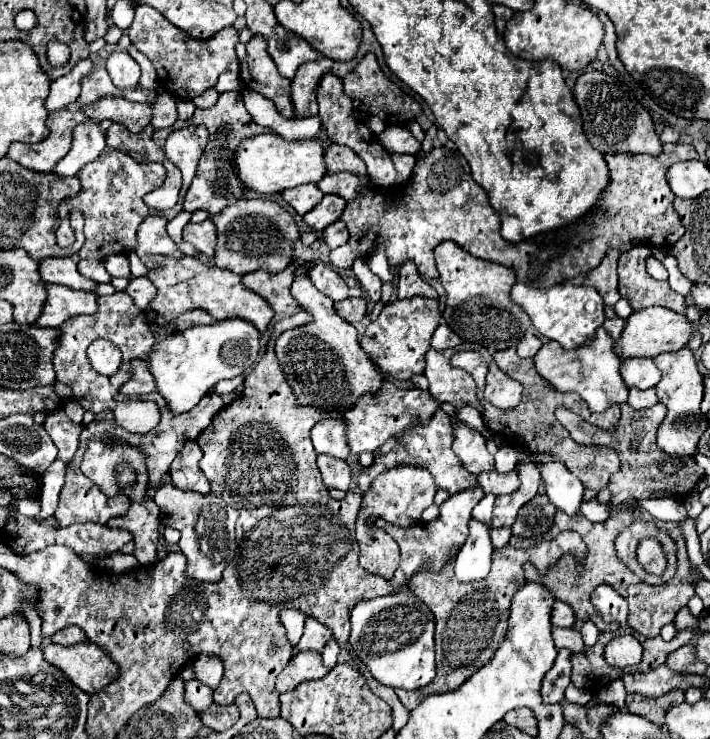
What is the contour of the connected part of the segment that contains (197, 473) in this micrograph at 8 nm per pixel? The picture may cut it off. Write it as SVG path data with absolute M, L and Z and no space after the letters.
M187 441L183 451L175 457L171 463L171 479L173 485L183 491L197 491L197 493L209 493L209 481L199 469L199 461L203 457L203 451L199 449L197 441Z

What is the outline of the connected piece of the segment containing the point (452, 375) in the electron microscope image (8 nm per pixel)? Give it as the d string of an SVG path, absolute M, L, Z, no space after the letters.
M463 343L455 349L445 349L445 351L435 351L429 349L425 359L427 359L427 367L425 367L425 377L429 379L429 391L437 401L447 401L447 403L455 403L455 407L463 407L467 403L477 405L479 399L475 397L475 381L473 377L451 365L451 355L455 351L465 351L465 349L473 349L477 351L477 345L471 343Z

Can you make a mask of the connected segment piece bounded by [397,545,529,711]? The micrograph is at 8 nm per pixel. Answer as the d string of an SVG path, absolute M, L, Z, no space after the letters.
M505 545L495 551L491 573L477 583L459 583L453 575L453 563L437 573L419 571L407 583L413 593L427 603L427 607L435 615L435 641L439 641L439 675L429 683L429 687L421 687L421 691L401 691L397 689L399 701L411 711L415 709L423 697L433 693L447 693L461 687L475 671L479 671L495 653L495 649L503 643L509 619L509 605L513 593L527 583L523 575L523 563L529 561L525 549L515 549Z

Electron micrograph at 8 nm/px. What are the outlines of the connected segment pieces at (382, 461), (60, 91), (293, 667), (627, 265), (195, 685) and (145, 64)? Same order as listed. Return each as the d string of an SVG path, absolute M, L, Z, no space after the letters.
M437 409L433 413L433 417L427 421L427 423L421 423L419 427L413 427L409 431L405 431L399 439L397 439L397 445L385 453L385 455L377 455L373 465L363 469L363 473L357 477L357 485L359 489L365 493L369 487L371 487L371 481L383 473L385 469L391 469L391 467L397 467L397 465L415 465L415 467L425 467L439 489L445 489L449 493L459 493L459 491L465 491L469 487L475 487L477 481L475 481L475 475L469 475L463 467L461 467L461 461L457 459L457 455L451 451L451 443L453 443L453 427L451 427L451 417L443 411L443 409Z
M87 57L87 59L81 59L81 63L77 63L67 75L55 79L51 83L51 93L45 101L45 107L49 111L59 111L65 105L77 101L81 93L81 79L87 77L91 71L93 71L93 61Z
M301 651L281 671L281 675L277 677L275 687L277 687L279 693L287 693L287 691L295 689L303 681L321 679L325 675L327 675L327 669L323 667L321 655L317 651Z
M629 249L619 257L619 295L627 299L633 311L647 309L651 305L661 305L673 309L675 313L687 313L685 297L671 291L667 281L655 281L645 271L645 261L641 249Z
M193 679L185 683L185 703L191 705L197 715L213 705L213 689L205 687L201 681Z
M133 44L127 48L127 52L135 59L135 61L137 61L137 63L139 63L139 67L141 67L141 79L139 79L139 85L141 85L143 89L155 89L155 87L157 87L157 73L155 73L155 69L153 69L151 61L149 61L149 59L147 59L147 57Z

